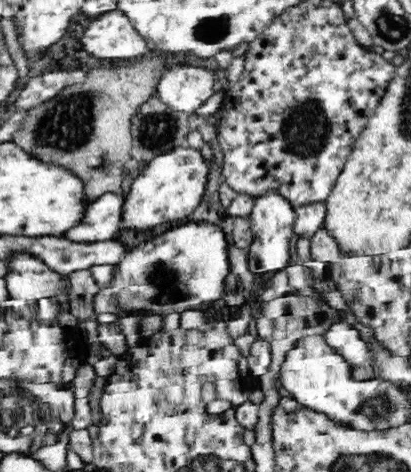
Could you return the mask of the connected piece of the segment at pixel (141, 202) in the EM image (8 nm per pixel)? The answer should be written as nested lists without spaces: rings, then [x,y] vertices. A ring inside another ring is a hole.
[[[185,145],[150,160],[131,184],[131,190],[123,194],[120,221],[125,230],[143,232],[165,222],[174,225],[176,221],[189,216],[199,206],[206,192],[208,174],[208,165],[200,151]]]

